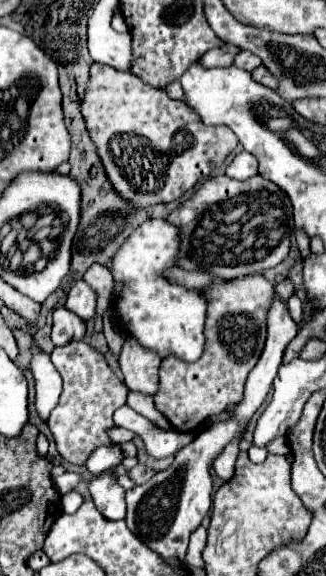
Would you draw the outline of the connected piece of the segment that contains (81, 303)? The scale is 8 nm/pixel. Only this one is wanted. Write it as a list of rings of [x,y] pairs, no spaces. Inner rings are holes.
[[[77,280],[67,294],[65,308],[75,312],[81,320],[89,322],[95,316],[95,292],[83,284],[83,280]]]

